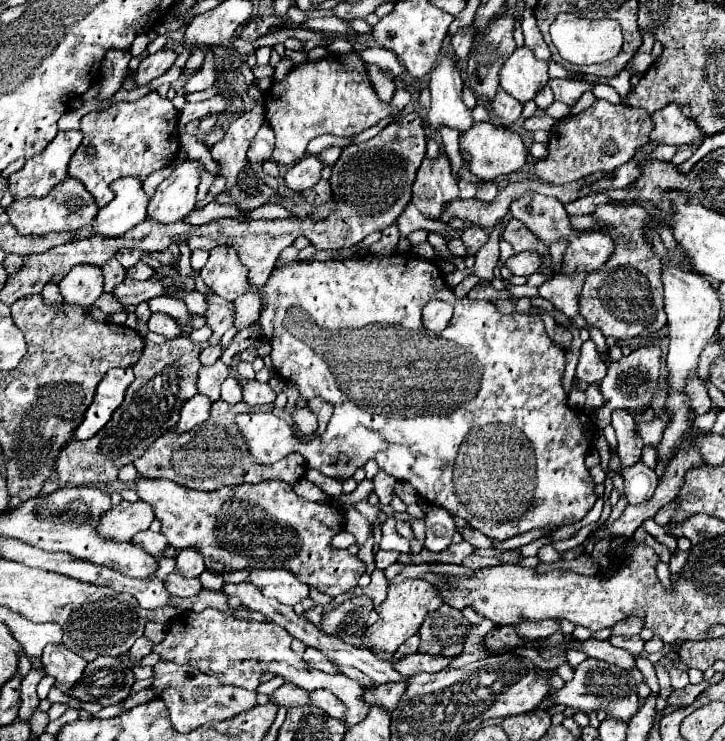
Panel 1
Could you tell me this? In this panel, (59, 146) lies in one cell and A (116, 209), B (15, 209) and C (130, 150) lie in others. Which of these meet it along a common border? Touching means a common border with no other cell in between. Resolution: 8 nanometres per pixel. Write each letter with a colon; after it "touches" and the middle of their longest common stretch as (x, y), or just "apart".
A: apart
B: touches (45, 194)
C: touches (74, 151)

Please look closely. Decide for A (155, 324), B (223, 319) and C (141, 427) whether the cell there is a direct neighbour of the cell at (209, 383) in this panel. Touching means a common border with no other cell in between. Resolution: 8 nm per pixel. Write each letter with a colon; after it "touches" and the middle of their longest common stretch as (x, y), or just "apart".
A: apart
B: apart
C: touches (197, 380)

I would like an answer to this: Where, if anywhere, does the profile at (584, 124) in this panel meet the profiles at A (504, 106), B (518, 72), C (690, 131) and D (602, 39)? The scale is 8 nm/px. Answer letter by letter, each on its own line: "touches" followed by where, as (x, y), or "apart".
A: apart
B: apart
C: touches (653, 126)
D: apart

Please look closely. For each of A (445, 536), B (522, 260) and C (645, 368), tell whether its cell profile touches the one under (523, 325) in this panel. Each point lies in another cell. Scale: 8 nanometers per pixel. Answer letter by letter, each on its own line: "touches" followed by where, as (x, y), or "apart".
A: touches (442, 508)
B: apart
C: touches (593, 423)

